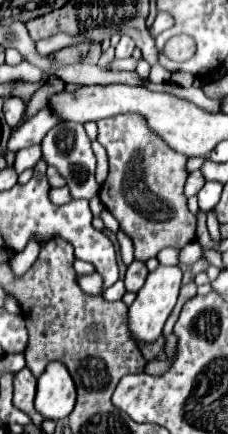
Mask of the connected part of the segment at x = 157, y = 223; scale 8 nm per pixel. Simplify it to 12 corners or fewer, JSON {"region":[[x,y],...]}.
{"region":[[141,114],[103,118],[103,206],[135,260],[195,240],[187,158]]}

